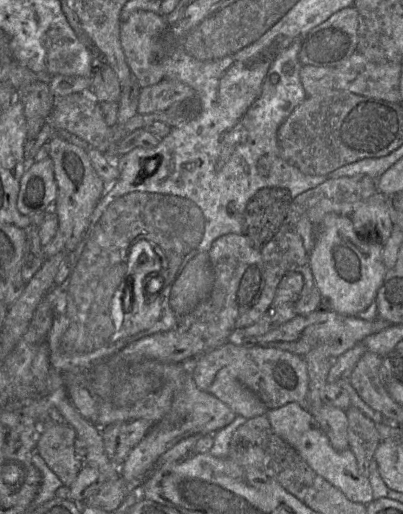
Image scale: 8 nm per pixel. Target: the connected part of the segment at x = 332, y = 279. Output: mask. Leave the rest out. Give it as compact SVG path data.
M329 213L321 221L316 230L315 244L311 252L311 270L315 284L322 299L327 301L329 310L355 317L375 302L377 292L384 281L386 268L382 259L384 245L380 242L370 242L371 240L362 240L361 232L354 228L350 216Z

